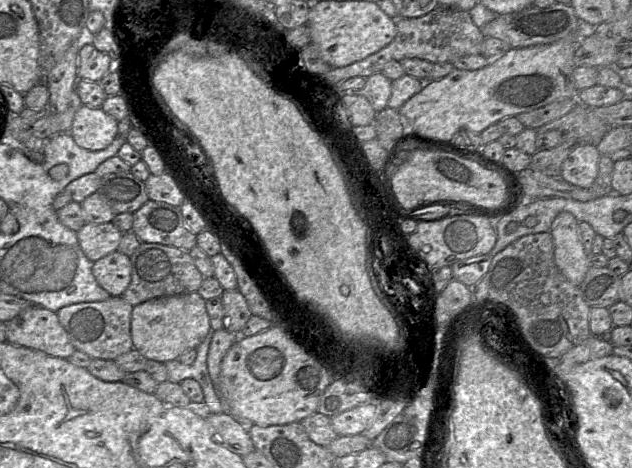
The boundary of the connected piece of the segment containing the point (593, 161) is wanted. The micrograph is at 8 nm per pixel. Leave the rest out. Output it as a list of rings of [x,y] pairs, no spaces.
[[[579,144],[561,165],[561,177],[568,183],[589,189],[598,175],[600,153],[595,145]]]

